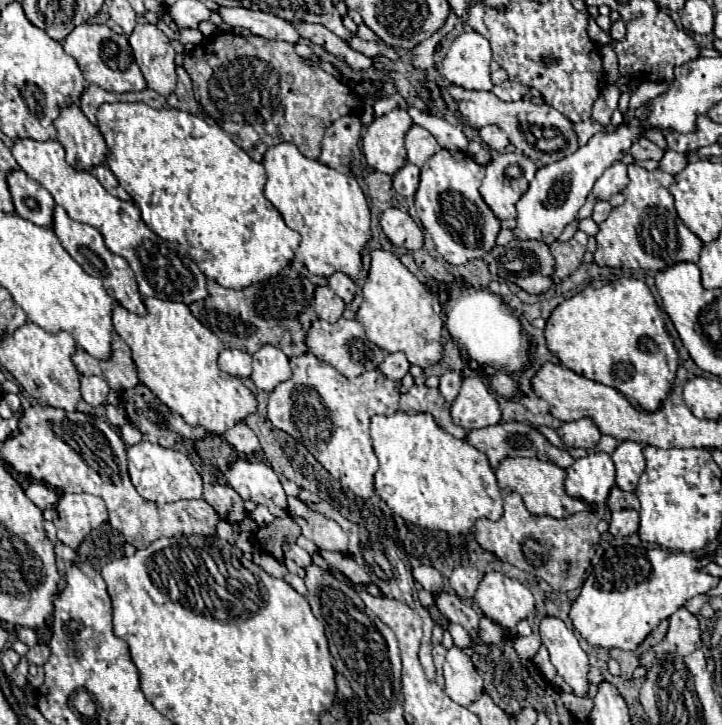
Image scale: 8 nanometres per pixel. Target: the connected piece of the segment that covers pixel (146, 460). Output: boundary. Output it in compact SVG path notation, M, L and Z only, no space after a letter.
M139 442L127 448L127 462L129 462L131 482L145 500L165 504L183 498L201 498L201 490L203 490L201 476L193 468L189 458L177 450L169 450L151 442Z

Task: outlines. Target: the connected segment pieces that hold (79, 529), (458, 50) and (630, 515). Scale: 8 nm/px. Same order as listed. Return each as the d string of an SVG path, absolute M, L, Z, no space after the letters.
M65 493L55 509L58 515L54 520L57 538L71 548L77 548L93 528L107 520L105 502L99 496L87 493Z
M463 32L451 44L443 58L443 76L467 90L493 90L489 62L493 58L491 44L479 32Z
M619 510L613 512L609 532L613 536L631 536L639 530L639 512L637 510Z

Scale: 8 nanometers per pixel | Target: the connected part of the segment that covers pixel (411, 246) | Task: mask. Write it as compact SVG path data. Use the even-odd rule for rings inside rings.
M389 208L381 214L381 228L385 236L399 248L407 250L419 250L423 246L423 232L415 224L415 220L399 210L399 208Z

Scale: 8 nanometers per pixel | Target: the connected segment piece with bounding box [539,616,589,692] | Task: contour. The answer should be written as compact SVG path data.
M543 616L539 624L539 636L551 654L551 664L557 668L557 674L563 676L565 682L575 688L575 692L585 692L585 674L589 670L589 660L579 646L573 630L567 628L561 618Z

